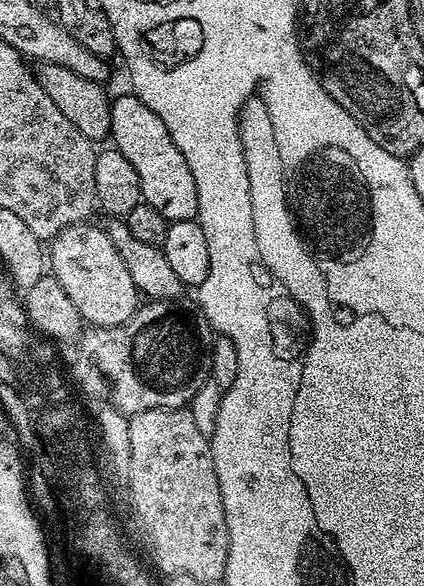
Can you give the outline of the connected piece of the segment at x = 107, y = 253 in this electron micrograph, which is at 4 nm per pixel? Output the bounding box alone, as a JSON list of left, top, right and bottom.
[47,221,139,328]

